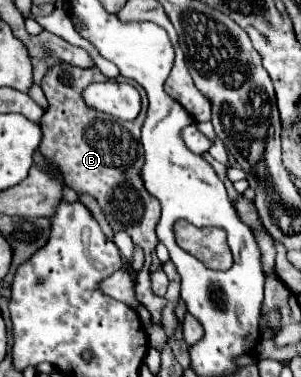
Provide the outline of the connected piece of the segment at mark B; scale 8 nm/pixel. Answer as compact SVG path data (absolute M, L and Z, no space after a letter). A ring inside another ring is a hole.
M57 61L57 65L53 65L45 73L41 87L45 91L49 107L41 117L43 141L39 151L47 163L55 165L61 171L67 187L71 187L75 193L87 193L97 199L113 231L125 231L133 239L133 243L145 251L145 265L135 279L135 293L137 299L149 309L153 323L161 325L161 309L165 305L165 299L153 297L151 281L149 281L151 253L159 243L155 235L155 227L159 221L159 201L155 197L149 197L139 177L139 169L143 165L141 125L145 121L147 97L145 91L141 89L139 93L143 97L143 109L137 119L121 121L109 117L101 111L89 109L89 105L85 105L81 97L85 85L102 81L107 81L107 77L97 67L81 69L63 61Z

